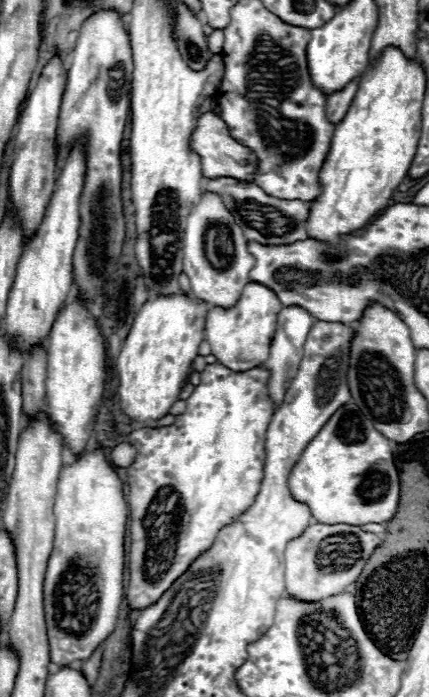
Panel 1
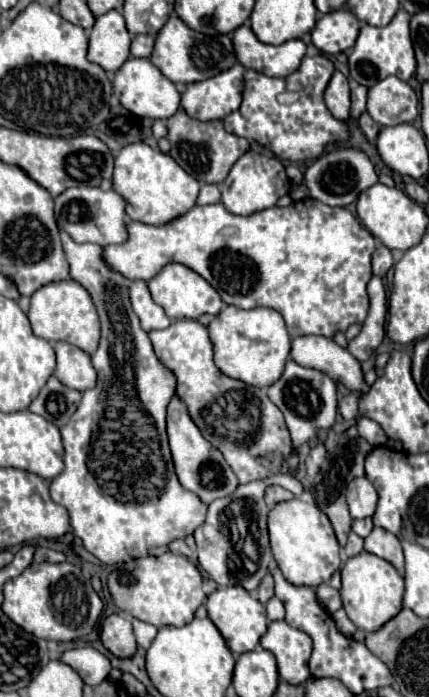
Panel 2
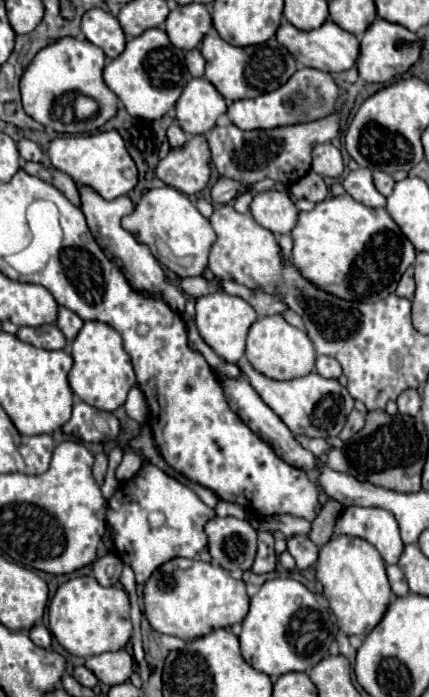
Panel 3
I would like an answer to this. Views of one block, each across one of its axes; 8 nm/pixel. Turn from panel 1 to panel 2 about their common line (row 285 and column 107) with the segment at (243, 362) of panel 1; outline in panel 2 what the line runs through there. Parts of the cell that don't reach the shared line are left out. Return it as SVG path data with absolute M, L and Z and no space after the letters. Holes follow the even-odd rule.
M304 198L292 206L266 208L250 216L236 216L224 204L194 206L188 214L164 226L148 226L142 222L128 222L128 240L104 248L106 262L130 280L152 280L164 266L178 262L200 274L212 284L226 304L238 308L266 306L282 314L290 338L298 336L326 336L346 332L352 324L364 324L370 298L366 286L372 274L372 254L376 250L374 236L348 208L330 208L314 198Z

